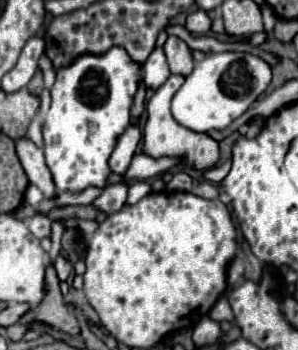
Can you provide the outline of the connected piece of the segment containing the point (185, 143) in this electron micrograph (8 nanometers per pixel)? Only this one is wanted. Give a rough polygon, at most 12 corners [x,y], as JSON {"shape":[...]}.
{"shape":[[171,75],[149,99],[145,151],[183,157],[195,169],[219,161],[219,143],[181,127],[171,97],[185,77]]}

